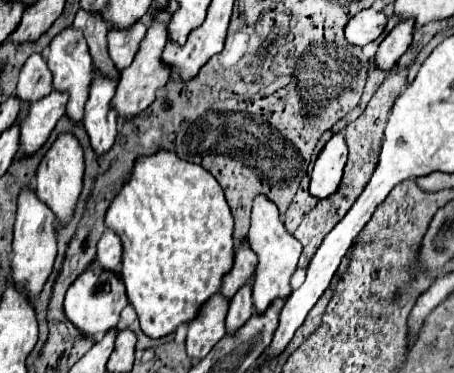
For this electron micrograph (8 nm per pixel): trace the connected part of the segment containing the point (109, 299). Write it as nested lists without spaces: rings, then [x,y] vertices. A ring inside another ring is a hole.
[[[98,265],[86,269],[66,291],[64,297],[64,315],[68,321],[80,329],[84,335],[104,335],[108,329],[116,327],[120,319],[120,311],[128,305],[126,289],[122,279],[106,269],[100,269]]]

